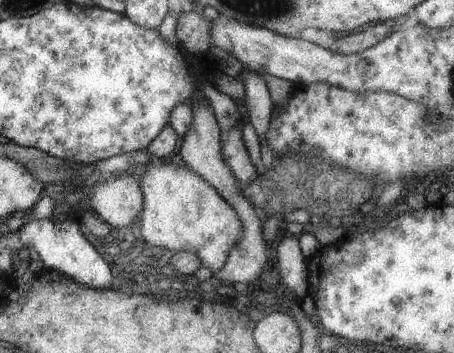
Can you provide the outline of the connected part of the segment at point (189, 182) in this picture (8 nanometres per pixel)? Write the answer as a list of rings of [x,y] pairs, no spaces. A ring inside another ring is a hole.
[[[153,161],[136,179],[143,194],[139,230],[146,244],[167,250],[186,250],[197,256],[203,268],[220,272],[229,248],[241,236],[241,222],[219,193],[194,172],[169,162]]]

